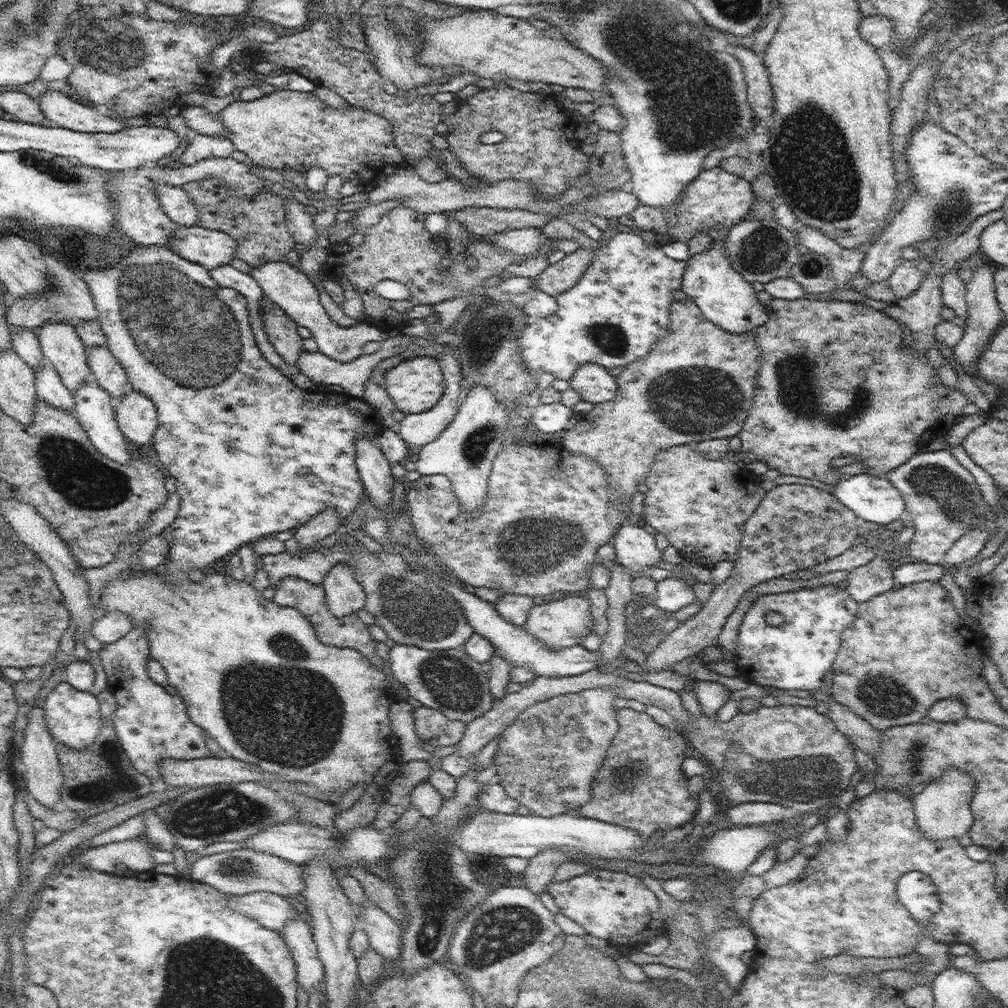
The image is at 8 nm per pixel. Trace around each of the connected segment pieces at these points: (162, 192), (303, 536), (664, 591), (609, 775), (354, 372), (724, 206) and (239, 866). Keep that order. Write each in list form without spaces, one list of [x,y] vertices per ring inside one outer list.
[[[160,183],[156,185],[156,192],[162,210],[178,226],[198,225],[198,209],[182,187]]]
[[[324,510],[323,513],[293,531],[295,534],[293,538],[298,542],[298,546],[301,544],[302,547],[312,548],[326,536],[341,531],[340,518],[334,510]]]
[[[668,578],[656,584],[655,606],[663,612],[676,612],[695,602],[696,594],[692,587],[678,578]]]
[[[618,708],[617,716],[618,732],[593,780],[591,801],[579,807],[580,814],[634,829],[643,837],[693,820],[699,801],[690,795],[689,778],[682,770],[684,752],[690,747],[688,739],[680,731],[662,728],[646,712]]]
[[[400,333],[400,335],[384,339],[381,341],[382,345],[377,352],[370,355],[362,354],[352,362],[338,362],[337,360],[326,356],[326,354],[323,352],[311,352],[303,350],[300,353],[297,365],[301,372],[308,376],[308,378],[314,383],[323,385],[324,388],[327,388],[331,385],[340,385],[343,386],[344,393],[362,398],[364,396],[364,385],[370,378],[370,374],[372,374],[372,370],[374,370],[374,367],[378,364],[378,362],[384,360],[385,358],[390,358],[391,356],[397,355],[396,350],[398,350],[398,348],[400,348],[400,352],[403,352],[408,347],[415,347],[414,343],[413,346],[411,344],[404,345],[404,339],[402,339],[402,337],[406,338],[415,336],[409,336]]]
[[[720,166],[703,170],[690,184],[679,194],[679,201],[667,209],[660,209],[648,205],[639,204],[636,210],[625,214],[620,218],[620,223],[627,225],[629,230],[649,230],[653,233],[669,234],[669,242],[685,242],[705,230],[712,239],[725,240],[730,229],[746,218],[751,212],[751,206],[755,202],[753,186],[744,178],[729,173]]]
[[[240,848],[236,850],[205,855],[198,858],[191,868],[191,878],[208,884],[228,895],[245,895],[256,891],[277,894],[288,899],[303,894],[303,865],[282,860],[273,854]]]

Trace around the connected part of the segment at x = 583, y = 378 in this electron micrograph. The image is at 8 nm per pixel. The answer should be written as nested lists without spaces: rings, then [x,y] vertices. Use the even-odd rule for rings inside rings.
[[[591,362],[577,366],[568,381],[571,388],[581,396],[581,400],[594,405],[612,400],[618,390],[617,379],[608,369]]]

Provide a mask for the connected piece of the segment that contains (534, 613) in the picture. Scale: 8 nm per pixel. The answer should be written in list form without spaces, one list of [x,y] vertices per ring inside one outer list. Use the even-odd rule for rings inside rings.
[[[570,595],[563,599],[552,597],[543,604],[534,605],[528,615],[526,629],[552,650],[582,645],[583,638],[593,630],[590,599],[586,595]]]

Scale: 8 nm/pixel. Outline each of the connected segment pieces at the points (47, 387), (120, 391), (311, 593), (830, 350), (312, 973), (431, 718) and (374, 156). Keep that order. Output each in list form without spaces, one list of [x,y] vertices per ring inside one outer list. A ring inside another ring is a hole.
[[[48,361],[35,372],[37,398],[67,411],[74,408],[73,392],[62,382],[57,370]]]
[[[107,345],[91,346],[85,349],[92,379],[119,402],[128,388],[125,368],[108,350]]]
[[[290,576],[282,579],[276,585],[276,588],[273,589],[275,591],[273,600],[280,606],[289,606],[298,609],[311,622],[316,636],[324,644],[338,648],[348,647],[356,649],[369,661],[372,661],[374,667],[382,667],[384,660],[376,654],[375,648],[377,641],[370,635],[368,625],[364,624],[363,620],[360,620],[356,612],[342,618],[336,618],[328,608],[322,585],[312,584],[306,580]]]
[[[772,297],[767,304],[767,321],[757,326],[754,330],[754,342],[760,349],[761,367],[756,379],[753,401],[749,408],[747,419],[742,430],[737,436],[742,440],[741,457],[745,461],[762,461],[770,469],[775,469],[782,475],[798,476],[806,479],[817,480],[825,484],[836,486],[846,477],[839,472],[839,456],[854,455],[860,457],[866,465],[865,474],[870,476],[886,477],[894,468],[905,464],[917,453],[927,449],[928,443],[935,439],[944,438],[947,432],[957,424],[964,416],[964,406],[968,403],[964,393],[958,386],[952,390],[941,383],[937,370],[928,360],[927,355],[915,354],[915,348],[911,342],[910,349],[904,345],[902,338],[902,325],[896,319],[892,319],[881,310],[876,310],[869,305],[852,303],[852,301],[840,300],[810,300],[799,298],[786,300]]]
[[[298,915],[298,918],[286,923],[282,934],[296,964],[298,986],[301,986],[306,994],[310,994],[321,989],[325,978],[324,966],[318,957],[311,928],[306,920],[300,917],[301,915]]]
[[[426,706],[413,709],[416,734],[432,746],[456,745],[466,731],[466,724],[446,718],[440,711]]]
[[[277,90],[273,94],[264,95],[251,102],[237,99],[226,106],[219,116],[225,126],[223,134],[233,142],[235,150],[244,152],[254,164],[264,168],[292,167],[300,172],[306,172],[313,166],[319,166],[330,176],[341,176],[343,180],[348,181],[364,175],[370,179],[375,172],[382,172],[388,166],[396,170],[398,166],[406,165],[405,155],[395,143],[394,127],[387,118],[351,105],[340,110],[327,106],[319,90],[314,92]]]

